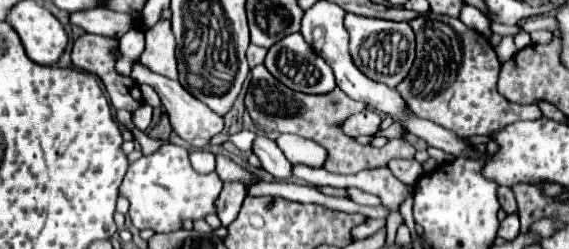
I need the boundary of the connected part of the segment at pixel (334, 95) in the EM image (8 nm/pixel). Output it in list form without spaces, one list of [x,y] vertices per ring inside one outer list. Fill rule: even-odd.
[[[258,65],[252,69],[250,87],[246,93],[246,109],[248,109],[254,125],[260,131],[294,133],[294,135],[300,135],[300,137],[306,137],[306,139],[320,143],[328,151],[328,159],[326,159],[324,169],[328,169],[332,173],[350,175],[350,173],[358,173],[362,169],[388,165],[388,161],[396,159],[396,157],[414,159],[414,153],[416,153],[416,149],[404,139],[390,139],[388,145],[384,145],[380,149],[370,147],[370,145],[358,145],[352,137],[344,135],[338,129],[338,123],[342,123],[342,121],[346,121],[346,117],[366,109],[366,105],[362,105],[360,101],[350,101],[350,97],[346,97],[340,89],[334,89],[328,95],[296,93],[296,91],[288,89],[286,85],[282,85],[278,79],[274,79],[264,65]]]

